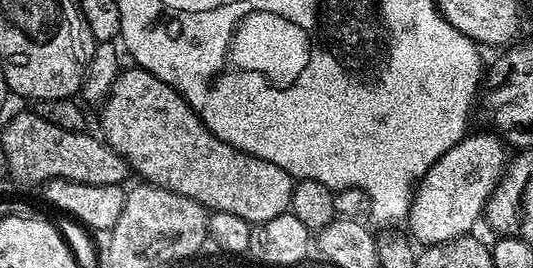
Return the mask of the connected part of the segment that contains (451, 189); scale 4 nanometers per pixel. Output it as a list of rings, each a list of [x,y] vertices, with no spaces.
[[[466,133],[459,144],[447,148],[414,189],[407,225],[425,246],[466,237],[472,231],[469,229],[482,221],[491,192],[505,175],[507,146],[502,135],[473,133]]]

